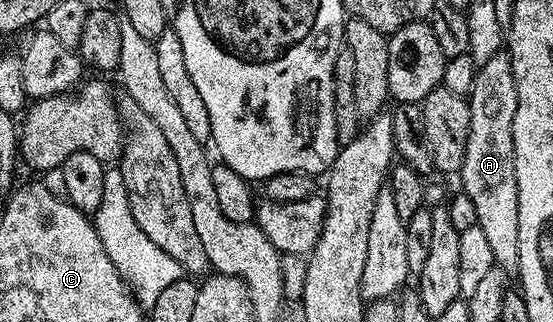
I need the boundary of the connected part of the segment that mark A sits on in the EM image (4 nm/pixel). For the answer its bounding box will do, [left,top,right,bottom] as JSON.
[461,51,521,274]

